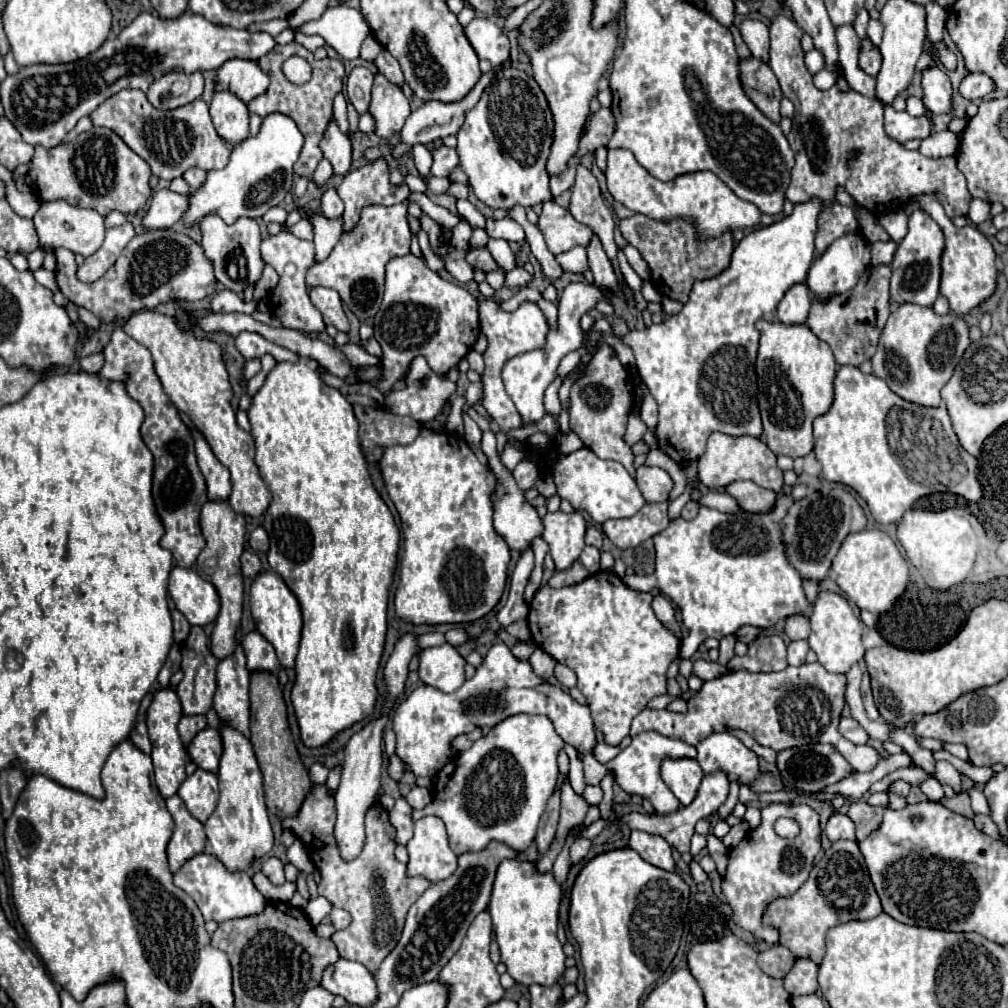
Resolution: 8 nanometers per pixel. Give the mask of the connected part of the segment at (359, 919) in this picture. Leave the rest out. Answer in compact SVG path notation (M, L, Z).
M312 784L298 814L284 818L282 828L290 830L304 844L310 860L320 872L318 894L326 896L334 906L348 910L352 916L348 928L336 930L332 934L332 942L336 944L338 954L342 958L364 964L368 972L374 974L380 962L398 944L408 908L422 896L430 882L426 882L426 878L410 878L406 874L406 864L396 860L396 834L394 826L390 826L386 808L380 804L370 806L366 812L364 848L360 856L350 862L342 862L342 856L338 854L338 842L334 842L334 818L334 792L326 784Z

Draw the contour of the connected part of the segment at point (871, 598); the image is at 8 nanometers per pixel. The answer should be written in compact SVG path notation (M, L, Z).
M882 530L850 532L836 558L832 560L832 572L840 590L860 608L872 614L882 614L892 608L896 598L902 596L908 584L908 564L896 542Z

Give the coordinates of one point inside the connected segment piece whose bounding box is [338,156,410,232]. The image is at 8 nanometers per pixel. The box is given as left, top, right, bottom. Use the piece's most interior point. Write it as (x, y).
(370, 184)

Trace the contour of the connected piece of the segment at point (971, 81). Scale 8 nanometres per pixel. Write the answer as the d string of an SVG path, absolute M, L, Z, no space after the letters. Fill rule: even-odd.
M968 74L962 82L960 82L960 94L966 100L980 100L984 98L988 92L994 90L994 82L992 78L988 78L986 74Z

